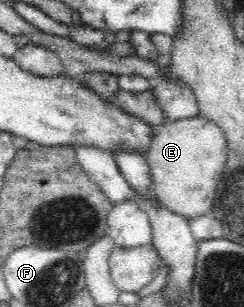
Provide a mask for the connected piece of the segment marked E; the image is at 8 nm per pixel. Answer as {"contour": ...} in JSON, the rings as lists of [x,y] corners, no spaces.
{"contour":[[[196,115],[165,122],[153,130],[153,138],[143,155],[149,163],[155,195],[161,205],[187,220],[211,214],[227,160],[227,141],[221,127]]]}

